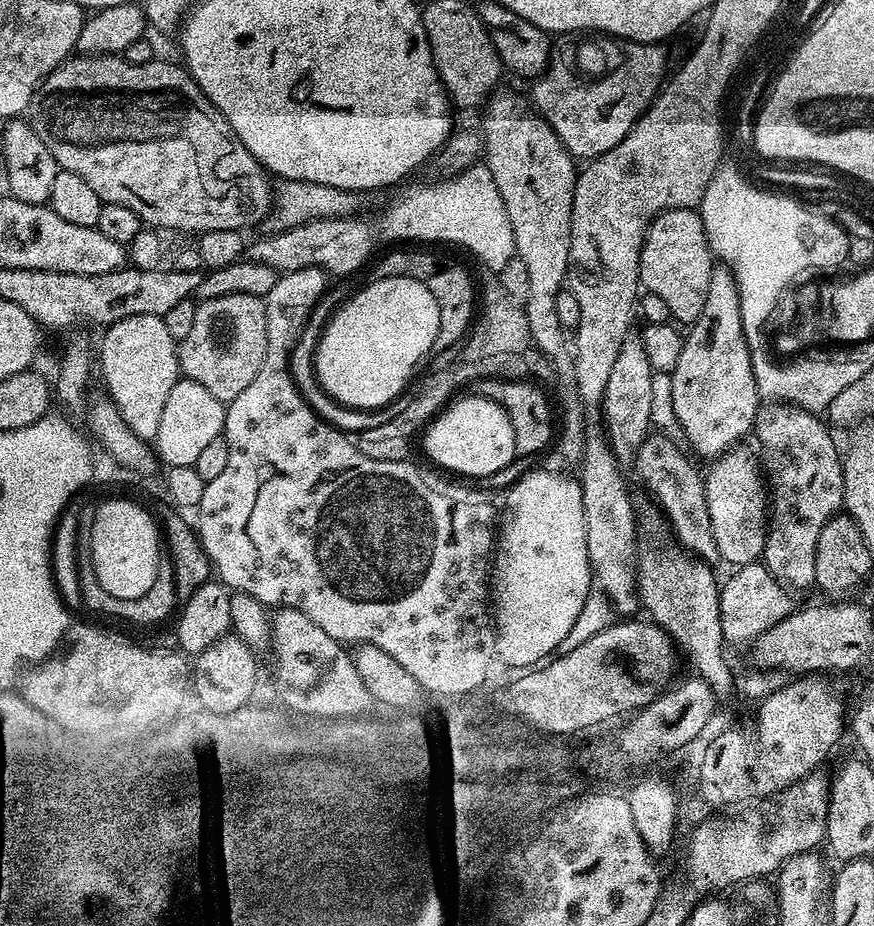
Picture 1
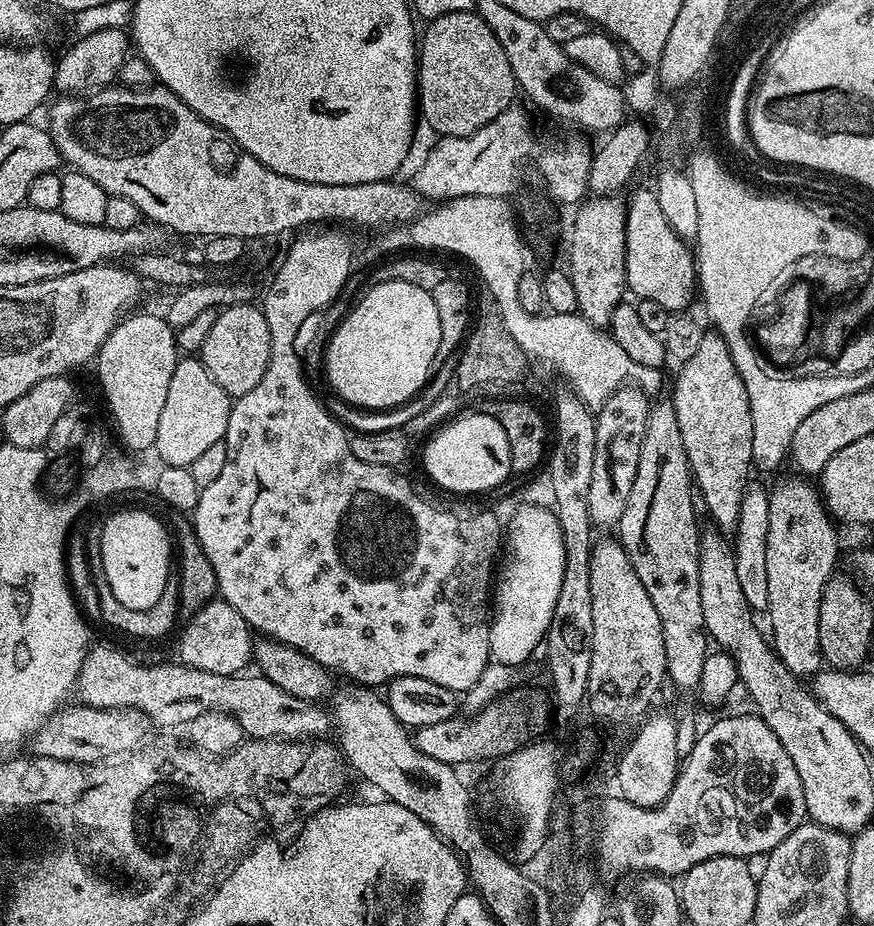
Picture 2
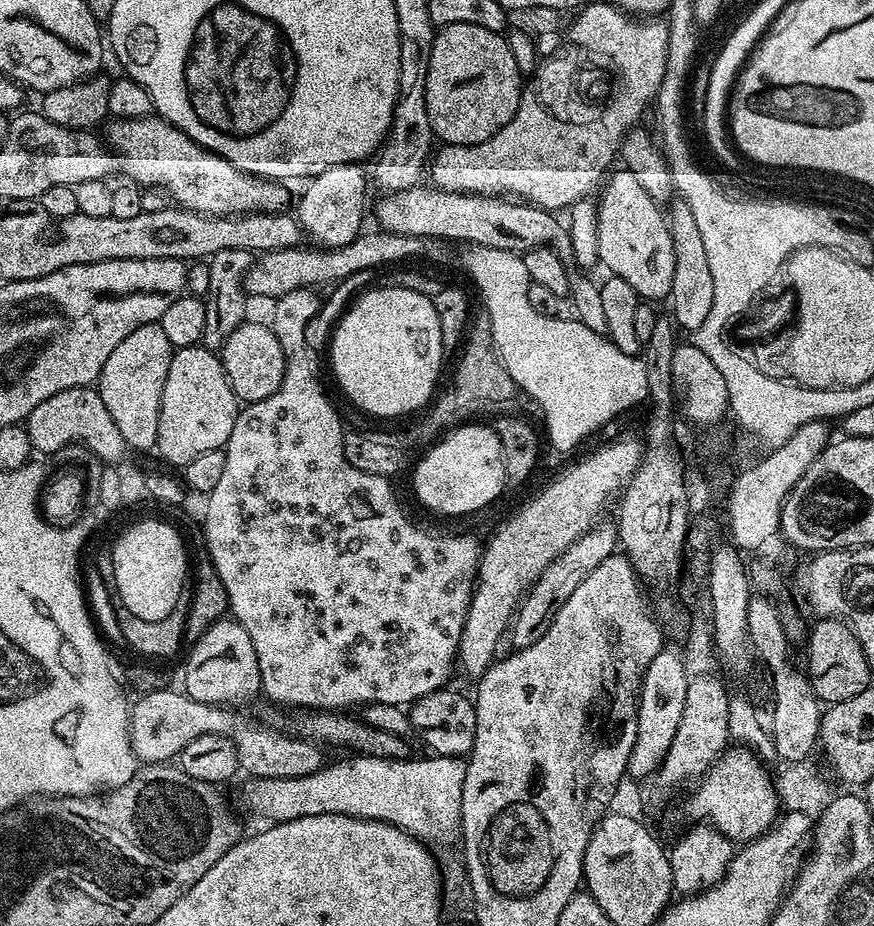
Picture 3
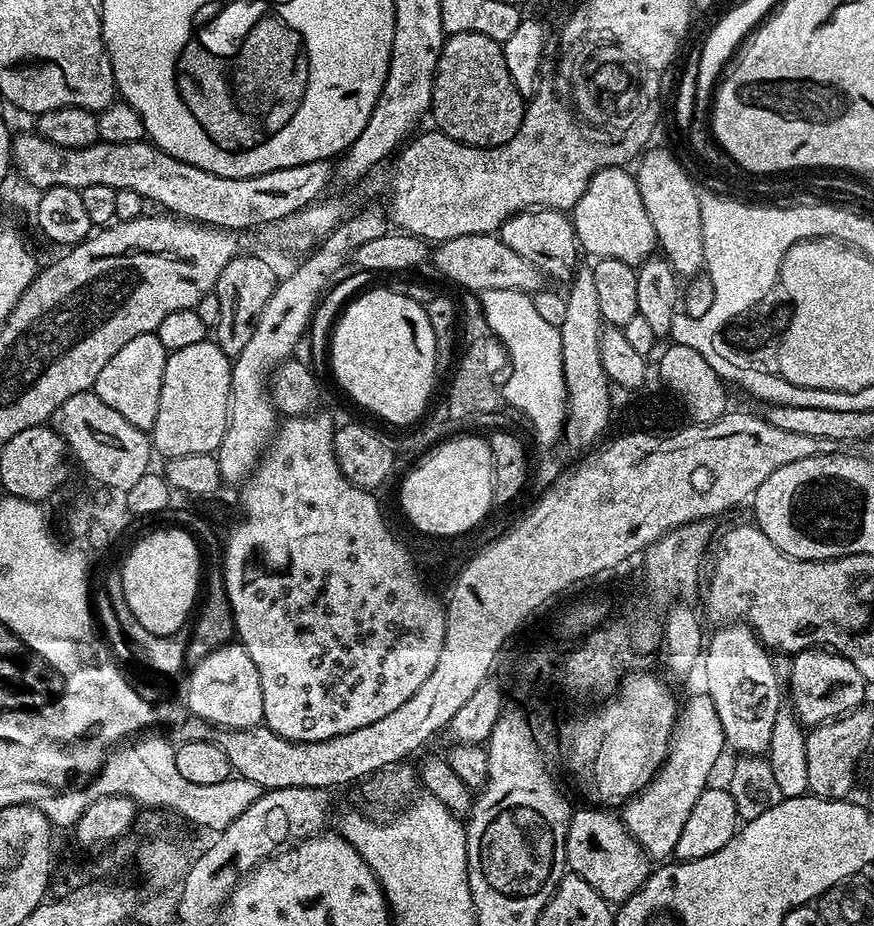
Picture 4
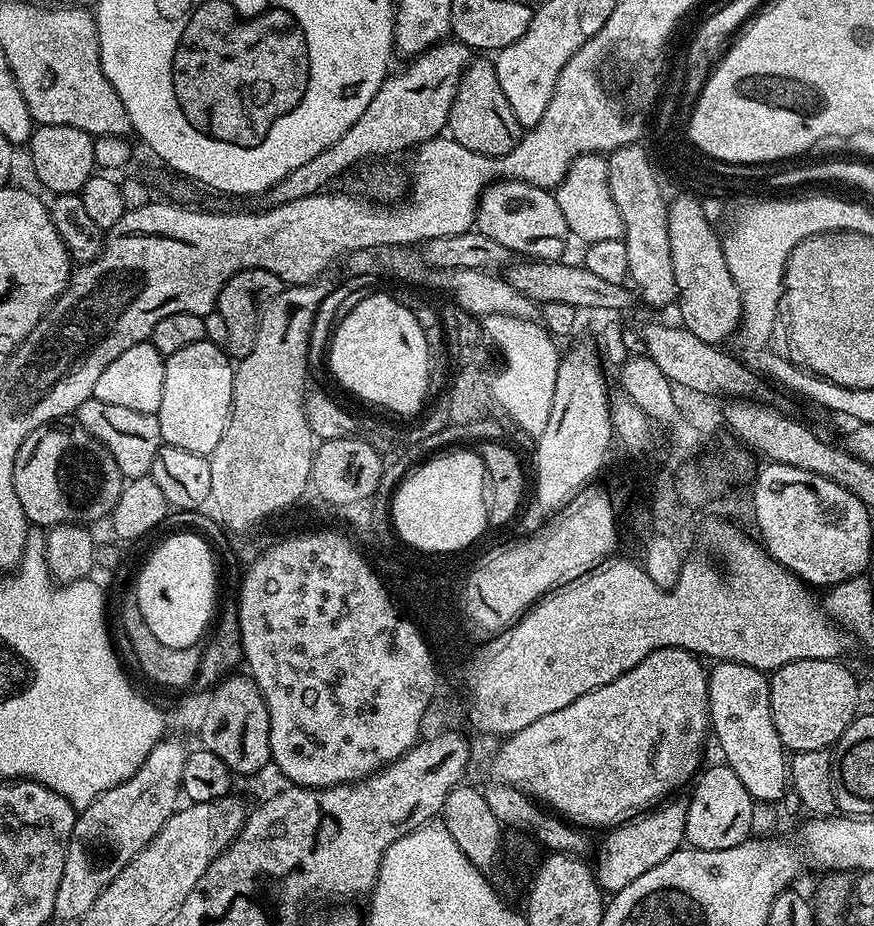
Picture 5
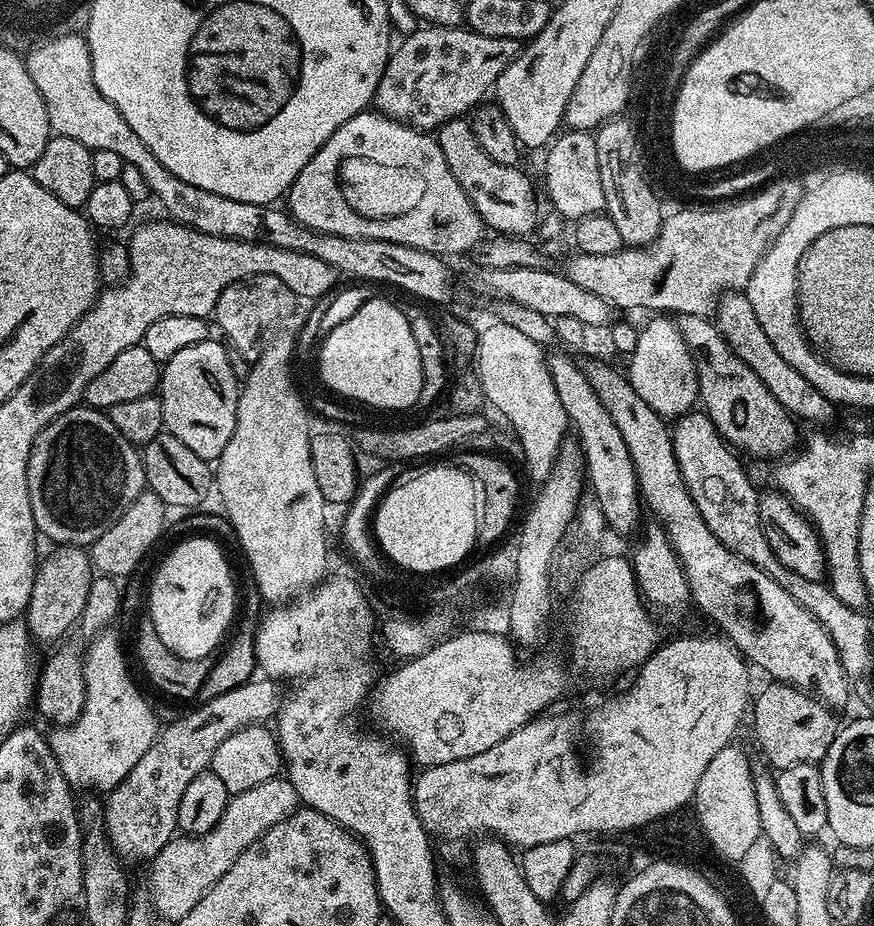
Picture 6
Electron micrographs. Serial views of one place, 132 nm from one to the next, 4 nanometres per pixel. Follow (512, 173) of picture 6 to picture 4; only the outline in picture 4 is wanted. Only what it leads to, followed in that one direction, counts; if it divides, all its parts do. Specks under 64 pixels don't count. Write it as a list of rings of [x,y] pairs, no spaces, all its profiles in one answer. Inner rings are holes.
[[[537,208],[519,212],[500,225],[498,235],[502,242],[506,242],[506,246],[510,246],[510,250],[522,254],[526,262],[534,262],[534,266],[538,266],[538,270],[542,270],[545,277],[552,279],[553,276],[556,280],[564,280],[563,282],[571,281],[578,267],[578,245],[572,221],[563,211]]]

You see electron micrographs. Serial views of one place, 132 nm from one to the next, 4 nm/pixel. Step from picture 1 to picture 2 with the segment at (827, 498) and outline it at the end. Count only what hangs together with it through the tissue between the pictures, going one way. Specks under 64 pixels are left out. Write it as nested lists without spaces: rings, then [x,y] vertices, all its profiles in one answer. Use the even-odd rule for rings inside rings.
[[[796,478],[800,480],[788,480],[781,488],[771,489],[768,492],[768,505],[770,506],[770,522],[768,523],[768,533],[766,534],[766,586],[770,590],[770,598],[766,609],[766,617],[772,623],[772,636],[770,632],[770,643],[776,653],[776,656],[790,670],[792,675],[797,678],[811,677],[813,674],[821,671],[822,657],[819,653],[820,643],[818,642],[818,606],[822,602],[822,590],[828,584],[834,575],[832,567],[836,564],[836,528],[833,517],[830,515],[821,493],[812,484],[807,484],[807,479]]]

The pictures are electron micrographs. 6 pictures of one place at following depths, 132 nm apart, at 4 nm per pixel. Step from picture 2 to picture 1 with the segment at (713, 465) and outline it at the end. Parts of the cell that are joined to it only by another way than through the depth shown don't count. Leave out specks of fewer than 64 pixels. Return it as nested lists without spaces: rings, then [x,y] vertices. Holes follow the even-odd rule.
[[[723,266],[713,267],[710,274],[710,290],[706,290],[706,303],[702,305],[702,314],[698,314],[698,318],[687,329],[682,355],[678,357],[678,366],[674,366],[670,379],[676,422],[679,431],[684,431],[689,444],[687,447],[693,453],[696,451],[700,456],[715,458],[737,447],[743,441],[740,439],[747,432],[749,435],[753,431],[756,414],[762,407],[762,397],[756,385],[750,350],[746,346],[746,336],[742,330],[742,312],[736,279]]]

